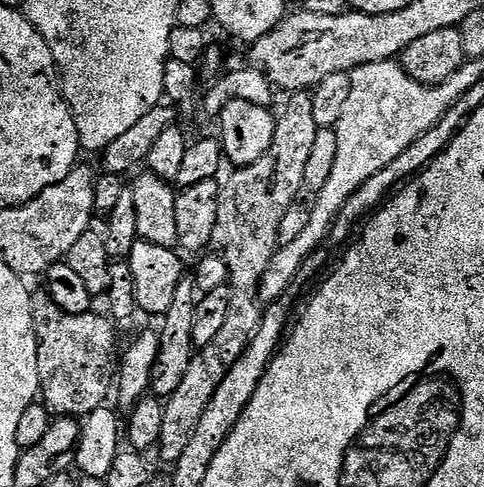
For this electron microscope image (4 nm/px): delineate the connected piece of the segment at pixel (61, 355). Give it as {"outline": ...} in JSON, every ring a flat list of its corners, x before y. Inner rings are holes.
{"outline":[[34,291,31,294,31,319,34,336,39,336,39,396,49,414,55,418,84,418,102,407,111,388,101,372,103,362,89,362,89,354,81,356,81,346,77,344,77,328,81,320,77,320,77,313,64,312,51,297]]}

